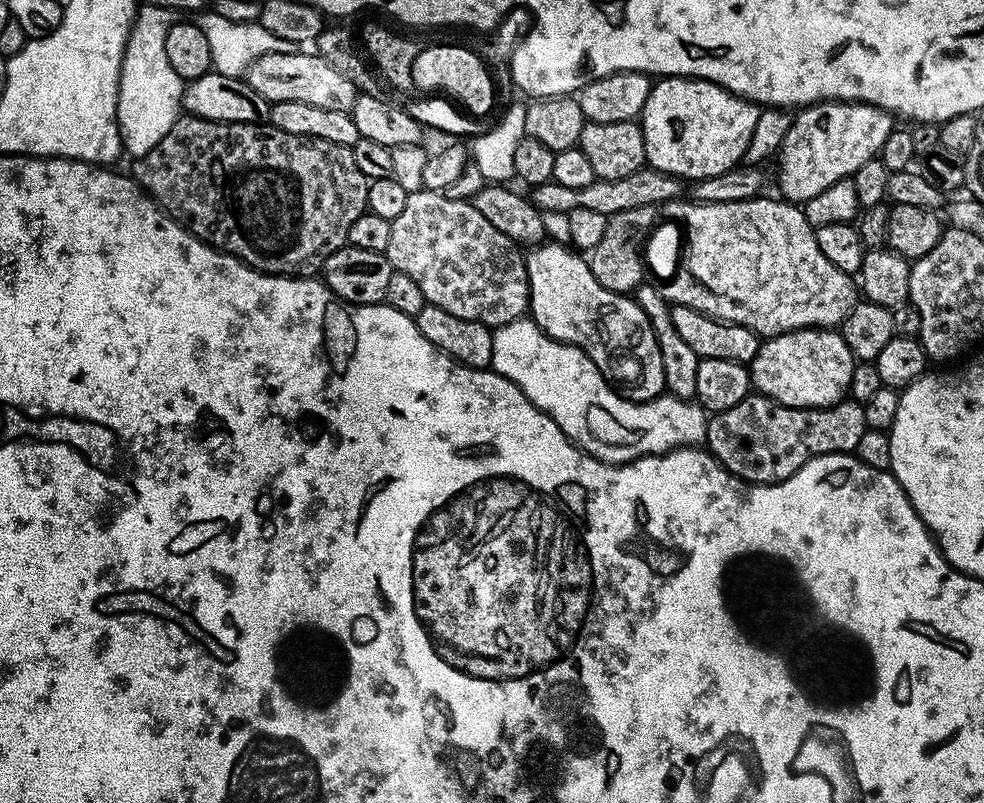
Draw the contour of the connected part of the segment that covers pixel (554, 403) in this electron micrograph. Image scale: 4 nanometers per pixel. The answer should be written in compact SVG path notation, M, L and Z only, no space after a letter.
M521 318L509 324L504 324L493 331L492 337L494 338L494 354L492 355L492 363L490 365L491 371L517 384L522 390L522 394L526 394L526 398L530 398L530 402L534 402L534 406L538 406L550 418L554 418L554 422L558 422L562 434L566 434L577 448L581 448L594 458L604 460L608 464L629 464L631 460L636 460L639 456L661 456L662 453L672 452L676 448L700 446L707 441L709 413L701 408L699 403L692 400L680 400L671 394L655 396L652 400L627 400L627 398L620 395L615 388L609 385L608 380L598 370L598 366L594 366L592 359L582 349L575 348L573 344L562 344L558 340L552 340L546 333L540 330L535 320L531 318Z

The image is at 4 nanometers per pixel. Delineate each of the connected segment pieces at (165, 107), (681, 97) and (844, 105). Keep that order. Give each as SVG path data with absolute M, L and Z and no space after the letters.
M142 4L137 9L135 22L124 48L116 121L119 123L121 145L125 153L132 154L134 158L148 154L170 132L170 127L180 117L186 82L170 66L165 50L166 34L177 20L177 13L166 7Z
M665 76L657 79L652 85L652 92L646 98L646 106L640 111L638 123L642 130L642 138L646 142L646 164L654 170L662 170L666 174L675 176L684 182L695 182L705 180L711 176L722 174L726 170L737 167L743 161L746 150L750 146L750 138L754 135L754 126L758 122L758 114L762 111L761 105L752 103L751 100L744 100L741 96L735 96L722 86L718 86L709 80L693 80L690 76Z
M829 100L801 107L792 117L790 134L782 142L779 195L789 202L803 202L822 194L826 186L852 177L862 162L873 159L890 138L892 113L873 104Z

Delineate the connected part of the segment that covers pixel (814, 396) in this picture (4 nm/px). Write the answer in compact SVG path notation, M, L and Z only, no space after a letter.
M799 328L781 336L773 336L761 343L758 354L752 359L750 375L752 388L761 396L768 396L791 408L828 408L839 404L849 395L854 357L839 331L830 328Z

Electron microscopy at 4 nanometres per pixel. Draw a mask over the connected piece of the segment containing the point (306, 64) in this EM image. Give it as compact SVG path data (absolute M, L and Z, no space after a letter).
M293 50L258 57L247 68L246 79L248 84L254 86L254 90L258 90L258 94L262 94L262 98L266 98L269 105L278 102L306 102L306 106L318 106L321 110L351 112L358 95L354 82L350 82L350 78L338 74L338 70L334 70L334 66L325 64L320 55L309 52L308 50Z

